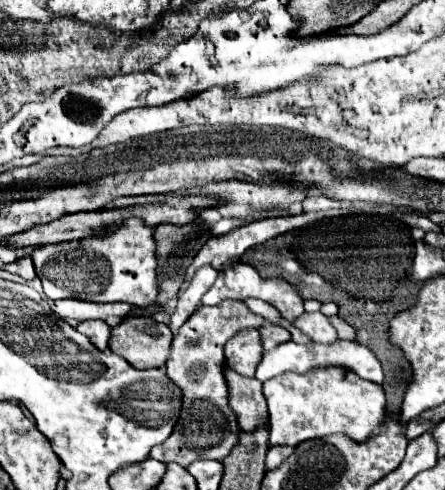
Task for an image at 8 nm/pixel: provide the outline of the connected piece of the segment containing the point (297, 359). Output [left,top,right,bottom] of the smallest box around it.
[257,340,383,384]

